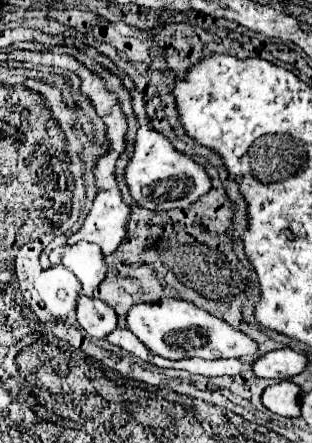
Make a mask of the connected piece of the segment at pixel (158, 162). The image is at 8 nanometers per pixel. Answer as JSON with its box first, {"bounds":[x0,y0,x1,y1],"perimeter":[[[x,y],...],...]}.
{"bounds":[86,47,212,210],"perimeter":[[[86,47],[87,55],[96,58],[102,66],[110,68],[122,82],[124,86],[132,92],[132,102],[134,102],[134,112],[138,114],[138,122],[140,122],[140,130],[136,134],[136,148],[134,148],[134,156],[128,162],[126,168],[126,182],[130,186],[130,192],[134,196],[134,200],[150,210],[172,210],[172,208],[188,208],[190,204],[194,204],[198,198],[202,198],[206,192],[212,190],[212,178],[206,174],[204,166],[194,162],[188,154],[182,154],[174,148],[174,144],[168,140],[166,134],[158,132],[156,128],[152,128],[152,122],[148,118],[148,114],[144,112],[144,96],[142,92],[136,90],[134,82],[130,80],[130,76],[116,66],[108,56],[96,51],[93,48]]]}

